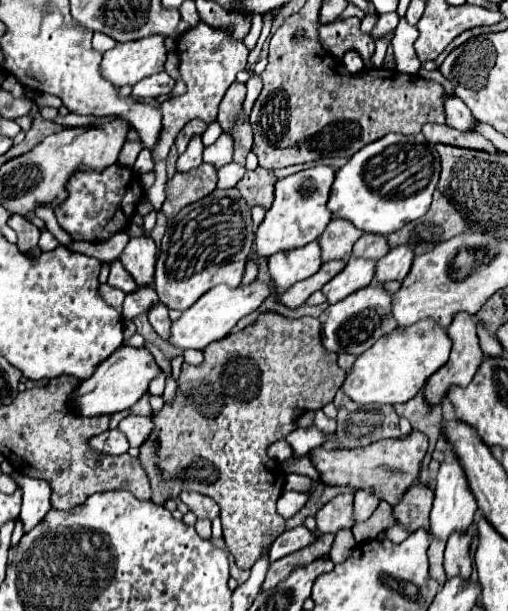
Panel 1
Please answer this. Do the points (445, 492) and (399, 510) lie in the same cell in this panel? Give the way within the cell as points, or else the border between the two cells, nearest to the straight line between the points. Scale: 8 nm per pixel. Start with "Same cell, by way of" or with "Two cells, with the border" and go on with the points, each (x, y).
Two cells, with the border (431, 536), (429, 516), (433, 507), (433, 500), (435, 497), (434, 489)

